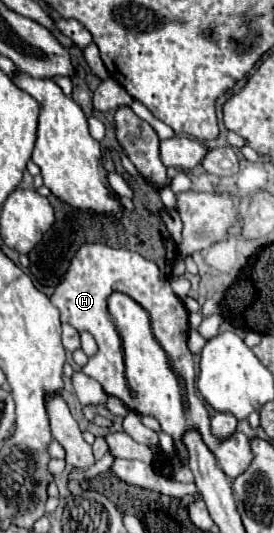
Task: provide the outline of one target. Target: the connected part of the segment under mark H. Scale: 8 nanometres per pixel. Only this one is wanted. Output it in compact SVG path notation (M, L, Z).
M83 245L75 257L71 259L71 265L63 277L63 281L57 285L51 303L59 309L61 313L61 321L73 325L79 331L87 331L95 337L99 351L95 353L95 357L89 359L89 363L83 367L83 373L97 379L107 395L113 395L117 399L121 399L127 407L135 405L135 399L129 391L127 379L125 379L125 363L123 363L123 351L121 351L121 337L111 321L111 315L107 313L107 297L113 291L121 291L129 297L133 297L151 317L151 329L155 339L161 343L161 347L165 349L169 363L173 367L173 371L183 379L185 383L185 401L187 401L187 411L189 411L189 427L195 427L201 431L203 441L207 443L207 447L213 451L219 467L223 469L223 473L233 481L237 479L237 475L243 475L251 461L253 461L253 451L251 451L251 443L243 433L235 433L229 439L215 439L211 435L209 429L209 413L205 403L197 397L195 393L195 363L193 363L193 355L187 347L187 331L189 331L189 321L187 321L187 309L183 305L183 301L171 291L169 281L159 277L159 267L149 261L143 259L139 253L129 251L129 249L115 249L109 245Z

